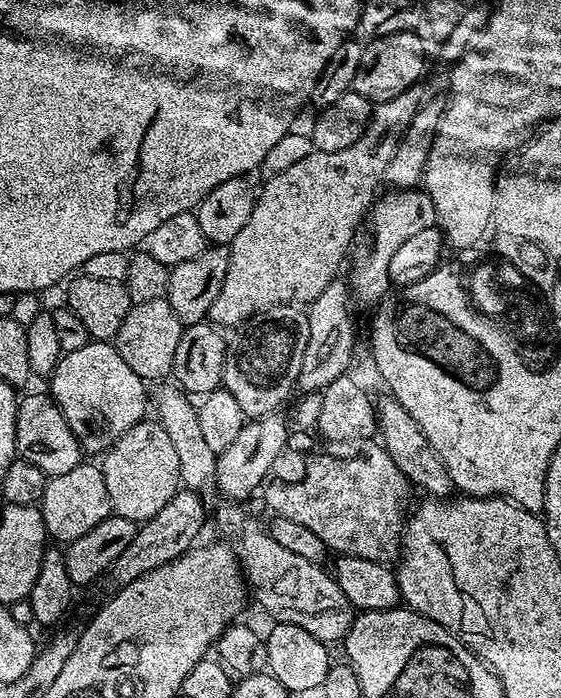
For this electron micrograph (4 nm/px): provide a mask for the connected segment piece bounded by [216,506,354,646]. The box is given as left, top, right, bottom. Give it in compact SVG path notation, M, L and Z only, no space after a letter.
M228 506L216 512L216 520L226 535L236 535L230 540L230 547L240 561L240 570L244 574L247 587L256 595L256 600L269 612L273 621L281 624L302 626L309 634L314 634L323 644L332 646L334 642L343 641L352 625L354 609L342 594L335 575L328 572L319 563L301 558L291 550L286 550L268 536L252 520L244 517L243 507Z

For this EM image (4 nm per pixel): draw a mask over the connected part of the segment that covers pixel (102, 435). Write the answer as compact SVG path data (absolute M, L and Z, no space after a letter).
M93 339L82 350L74 350L61 355L57 366L50 375L52 388L50 395L56 401L56 405L62 410L70 430L74 430L74 438L78 438L81 449L85 453L103 453L114 441L121 436L130 426L139 424L145 419L147 410L150 408L150 392L146 389L146 382L138 374L134 374L126 362L122 360L122 355L116 349L115 343Z

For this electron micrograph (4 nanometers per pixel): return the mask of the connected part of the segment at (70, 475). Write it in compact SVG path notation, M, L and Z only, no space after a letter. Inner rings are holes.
M82 462L66 474L58 474L49 479L46 490L39 502L39 510L44 519L44 530L49 537L61 540L64 546L74 543L82 534L90 534L98 522L113 515L110 494L106 490L106 478L95 463Z

